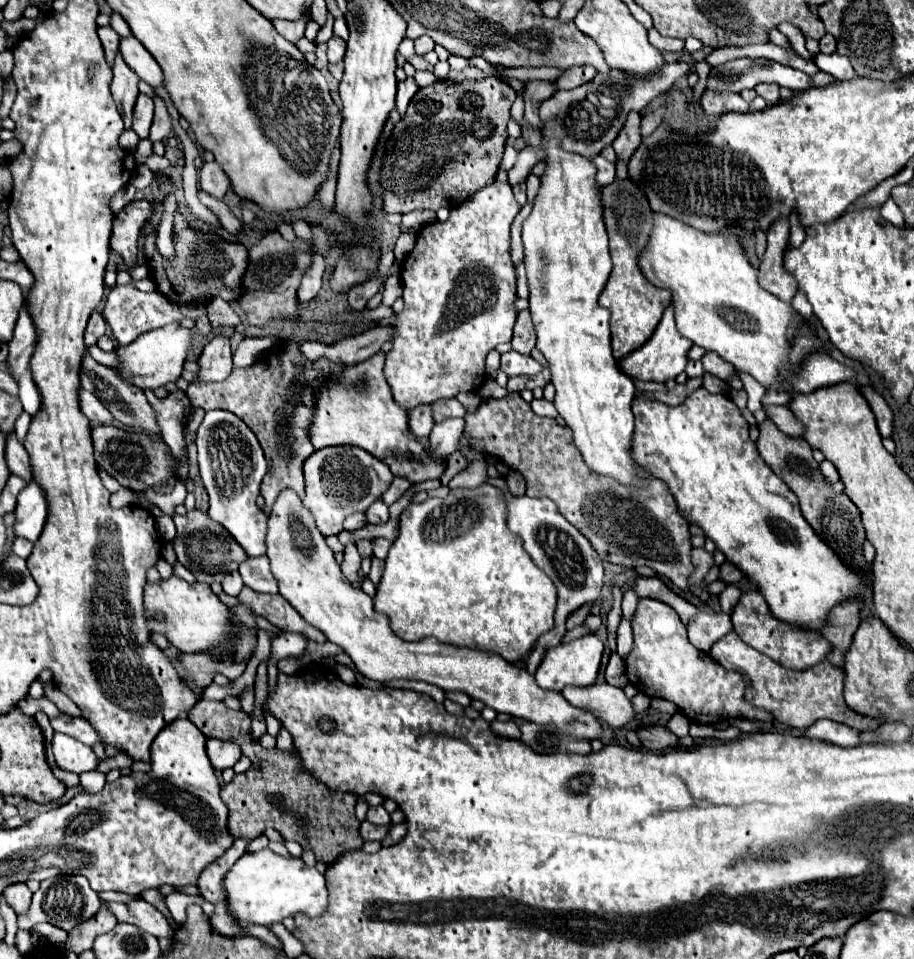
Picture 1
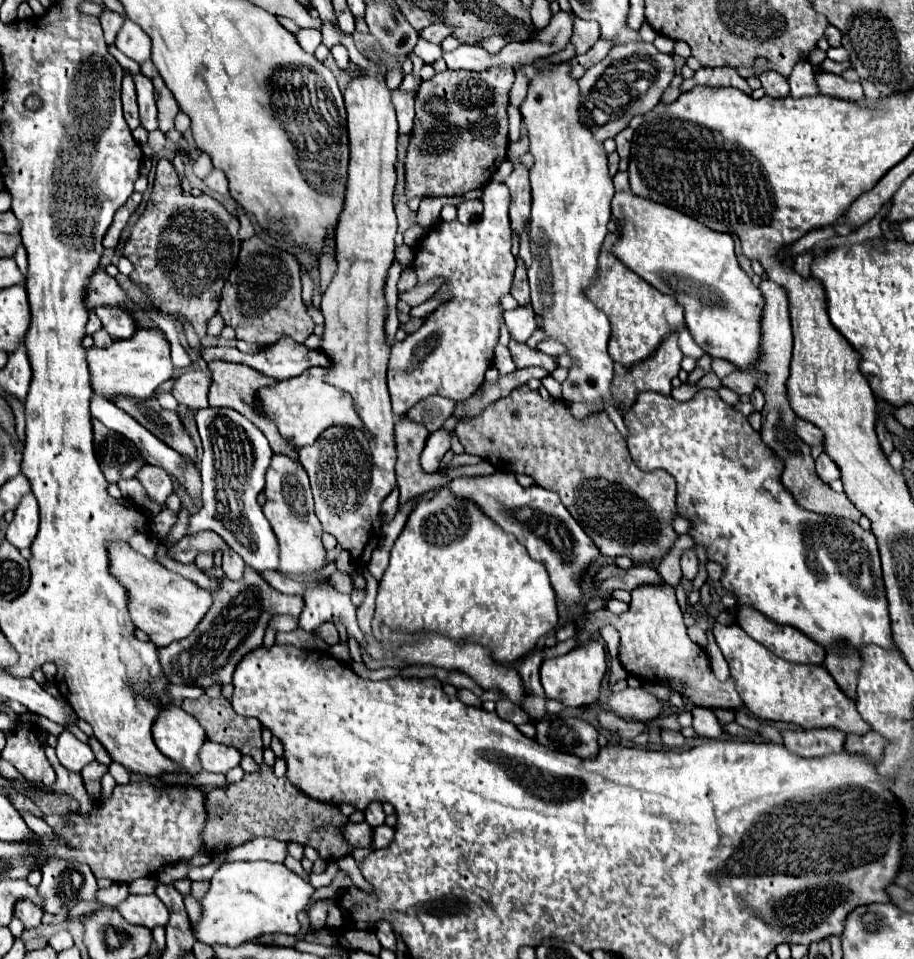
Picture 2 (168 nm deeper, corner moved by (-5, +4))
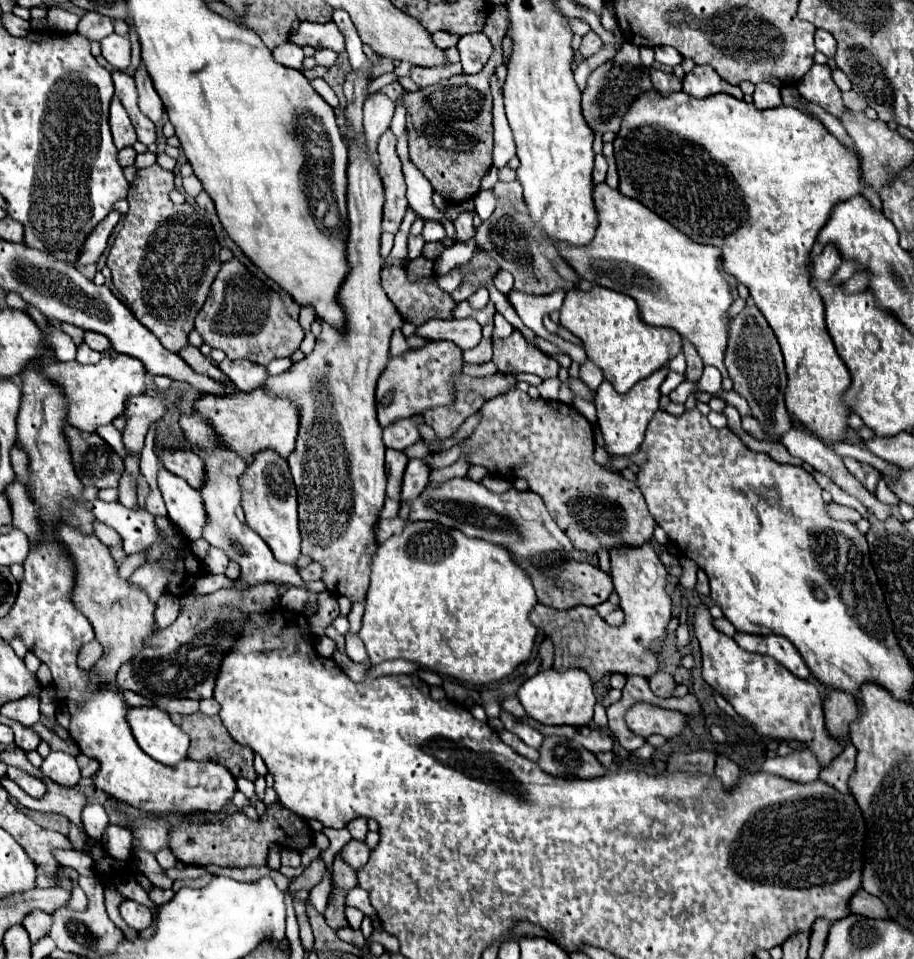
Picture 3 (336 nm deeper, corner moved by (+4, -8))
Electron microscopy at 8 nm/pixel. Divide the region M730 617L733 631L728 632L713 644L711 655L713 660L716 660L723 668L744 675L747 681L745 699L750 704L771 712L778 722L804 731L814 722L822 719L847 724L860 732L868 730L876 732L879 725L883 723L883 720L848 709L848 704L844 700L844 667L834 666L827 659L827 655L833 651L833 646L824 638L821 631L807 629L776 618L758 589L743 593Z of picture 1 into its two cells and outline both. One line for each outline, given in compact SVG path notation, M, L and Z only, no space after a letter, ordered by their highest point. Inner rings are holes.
M758 589L750 590L746 594L743 593L730 617L733 631L745 644L752 646L762 654L766 654L766 656L769 656L781 666L790 668L790 670L806 670L816 666L827 659L827 655L833 651L833 646L824 638L821 631L807 629L776 618Z
M734 631L713 644L711 655L723 668L743 674L747 681L745 699L773 714L775 720L806 731L814 722L829 719L847 724L860 732L877 731L883 720L848 709L844 700L844 667L834 666L828 659L806 670L790 670L775 660L745 644Z

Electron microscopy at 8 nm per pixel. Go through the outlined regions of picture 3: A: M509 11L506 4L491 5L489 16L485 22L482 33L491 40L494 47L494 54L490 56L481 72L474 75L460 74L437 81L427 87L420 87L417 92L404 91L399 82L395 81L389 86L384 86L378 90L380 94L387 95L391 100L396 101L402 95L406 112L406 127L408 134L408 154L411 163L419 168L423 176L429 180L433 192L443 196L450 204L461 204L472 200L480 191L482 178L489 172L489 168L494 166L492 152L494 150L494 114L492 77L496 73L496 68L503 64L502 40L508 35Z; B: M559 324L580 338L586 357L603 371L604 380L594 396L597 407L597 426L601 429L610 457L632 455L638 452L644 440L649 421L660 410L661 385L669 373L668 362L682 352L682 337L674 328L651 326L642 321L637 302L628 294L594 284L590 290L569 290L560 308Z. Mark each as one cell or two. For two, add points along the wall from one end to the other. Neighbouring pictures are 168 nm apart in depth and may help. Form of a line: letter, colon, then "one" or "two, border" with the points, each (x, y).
A: one
B: two, border (666, 365), (658, 367), (624, 392), (618, 391), (605, 379)

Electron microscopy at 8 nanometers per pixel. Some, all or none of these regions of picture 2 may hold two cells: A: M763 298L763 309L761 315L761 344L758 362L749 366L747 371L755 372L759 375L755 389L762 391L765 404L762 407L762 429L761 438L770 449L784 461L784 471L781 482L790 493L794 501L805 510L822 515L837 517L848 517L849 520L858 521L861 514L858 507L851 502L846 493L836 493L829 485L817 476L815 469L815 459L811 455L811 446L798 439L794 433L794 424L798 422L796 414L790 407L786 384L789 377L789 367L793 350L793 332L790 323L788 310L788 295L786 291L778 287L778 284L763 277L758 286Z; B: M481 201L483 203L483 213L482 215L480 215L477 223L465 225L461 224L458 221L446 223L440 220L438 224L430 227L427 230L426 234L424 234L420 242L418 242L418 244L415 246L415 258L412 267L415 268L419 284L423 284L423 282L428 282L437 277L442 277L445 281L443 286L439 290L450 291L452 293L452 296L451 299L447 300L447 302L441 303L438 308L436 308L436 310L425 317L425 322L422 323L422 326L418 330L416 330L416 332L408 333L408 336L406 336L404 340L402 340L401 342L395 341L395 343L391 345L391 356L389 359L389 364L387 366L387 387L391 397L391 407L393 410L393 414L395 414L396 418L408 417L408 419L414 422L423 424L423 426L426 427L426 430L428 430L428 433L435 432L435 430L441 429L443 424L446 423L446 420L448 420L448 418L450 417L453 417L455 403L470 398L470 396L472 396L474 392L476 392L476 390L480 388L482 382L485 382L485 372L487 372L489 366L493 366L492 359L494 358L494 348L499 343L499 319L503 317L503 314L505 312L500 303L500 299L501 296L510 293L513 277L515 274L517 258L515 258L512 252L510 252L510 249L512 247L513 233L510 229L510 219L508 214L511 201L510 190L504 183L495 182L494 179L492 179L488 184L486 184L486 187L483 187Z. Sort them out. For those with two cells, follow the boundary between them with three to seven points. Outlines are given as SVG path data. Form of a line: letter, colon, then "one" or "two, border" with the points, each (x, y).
A: one
B: two, border (454, 403), (449, 398), (431, 394), (420, 399), (405, 416)

